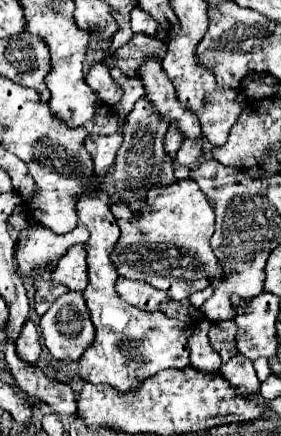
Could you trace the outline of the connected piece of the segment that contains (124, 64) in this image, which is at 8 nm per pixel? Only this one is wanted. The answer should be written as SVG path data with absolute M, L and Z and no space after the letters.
M135 33L131 37L129 43L125 43L123 47L119 47L119 51L115 51L115 55L109 55L109 49L105 49L105 59L103 65L111 67L119 67L127 77L135 77L137 75L137 67L149 57L155 55L159 59L163 59L167 51L167 43L157 39L157 37L149 37L145 33Z

